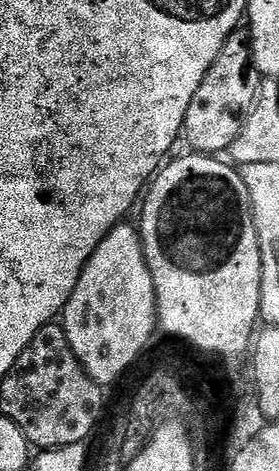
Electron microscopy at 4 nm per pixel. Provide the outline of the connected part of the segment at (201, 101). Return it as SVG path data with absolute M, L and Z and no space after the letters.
M246 28L233 30L220 48L220 56L208 68L200 88L196 88L196 96L192 96L192 104L188 104L188 116L182 125L182 134L191 151L195 154L221 155L229 151L230 145L240 136L242 124L250 109L254 107L256 93L252 81L252 63L250 61L250 31Z

